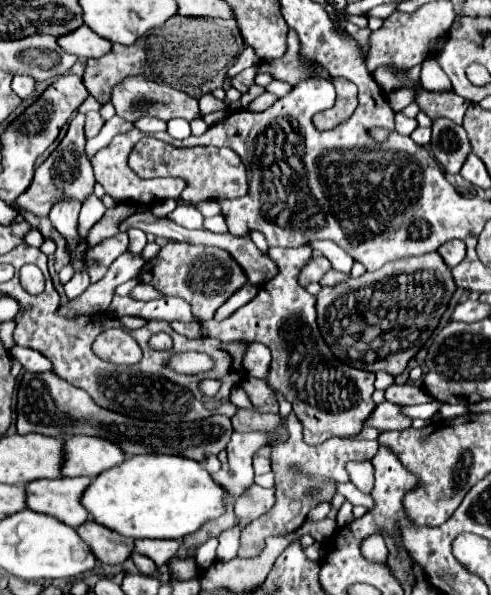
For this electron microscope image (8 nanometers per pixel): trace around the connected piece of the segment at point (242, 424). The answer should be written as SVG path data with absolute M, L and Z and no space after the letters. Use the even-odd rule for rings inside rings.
M238 408L237 413L231 418L233 429L236 432L266 432L266 434L276 434L280 424L285 424L288 430L288 440L272 442L271 448L271 469L276 474L276 504L272 510L268 510L264 516L256 518L252 524L244 526L240 530L240 550L238 556L252 558L262 552L264 538L268 536L284 536L294 530L298 530L308 512L320 504L320 502L332 502L336 494L336 484L338 482L348 482L348 472L346 472L346 462L350 460L370 460L374 458L378 450L376 440L342 440L342 438L332 438L326 440L324 444L310 448L302 440L302 424L296 418L294 412L290 412L286 418L280 414L261 414L257 411L249 411ZM255 412L255 413L254 413ZM306 490L318 490L318 496L308 498Z

